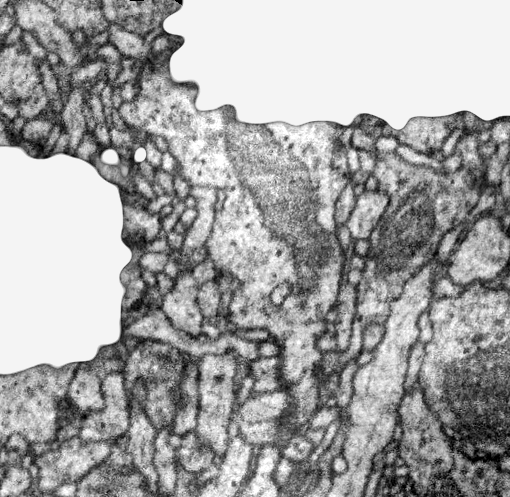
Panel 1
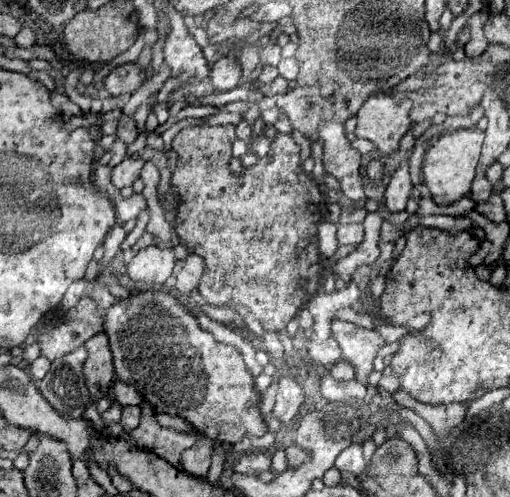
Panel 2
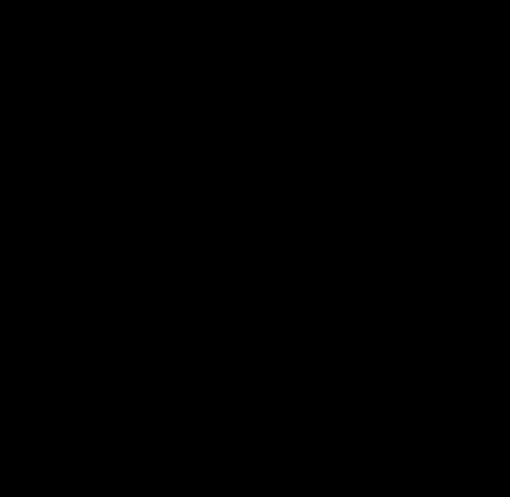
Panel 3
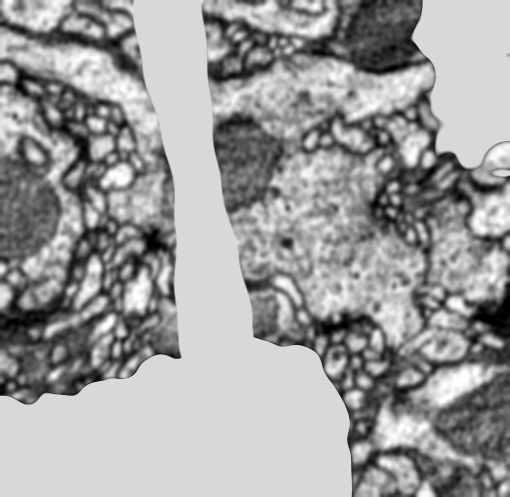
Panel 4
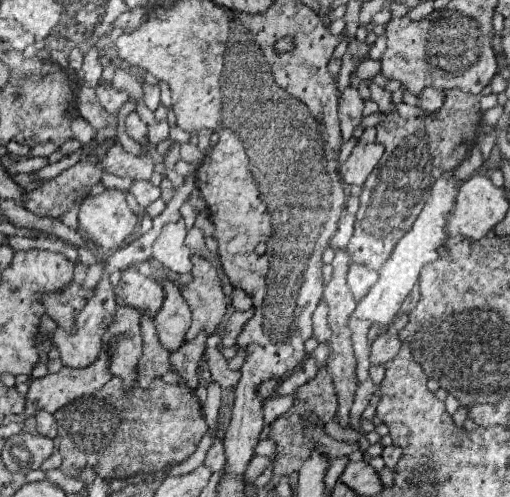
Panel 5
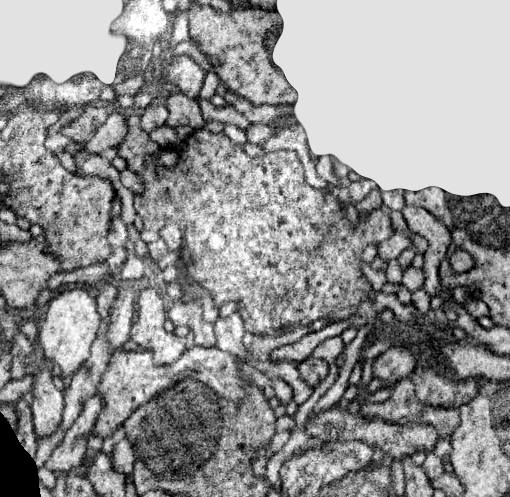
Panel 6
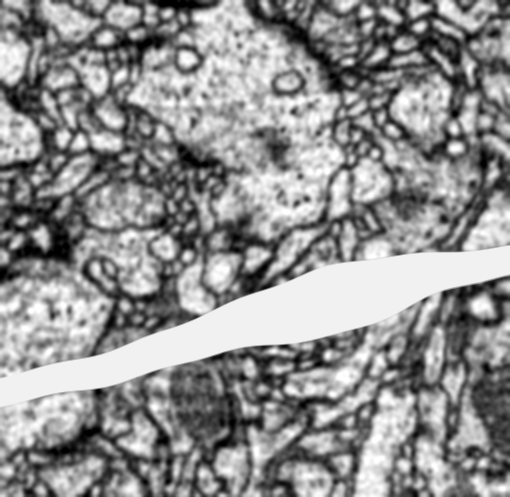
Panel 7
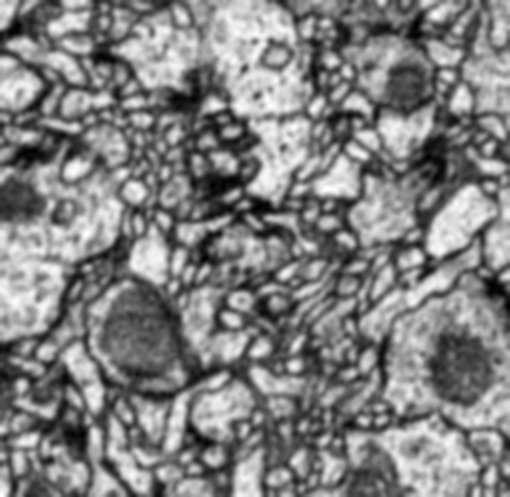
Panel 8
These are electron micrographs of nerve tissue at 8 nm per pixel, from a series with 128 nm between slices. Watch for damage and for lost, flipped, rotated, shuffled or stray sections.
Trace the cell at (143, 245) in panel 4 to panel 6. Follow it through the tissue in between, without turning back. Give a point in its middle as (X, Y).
(359, 189)

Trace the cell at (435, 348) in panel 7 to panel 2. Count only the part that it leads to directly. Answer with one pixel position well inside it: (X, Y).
(398, 193)

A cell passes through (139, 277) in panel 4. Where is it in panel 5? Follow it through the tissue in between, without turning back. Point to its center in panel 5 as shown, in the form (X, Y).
(170, 248)

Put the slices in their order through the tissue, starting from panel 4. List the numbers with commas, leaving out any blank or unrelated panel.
4, 6, 2, 8, 7, 1, 5

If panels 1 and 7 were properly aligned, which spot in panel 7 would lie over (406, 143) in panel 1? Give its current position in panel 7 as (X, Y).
(408, 111)

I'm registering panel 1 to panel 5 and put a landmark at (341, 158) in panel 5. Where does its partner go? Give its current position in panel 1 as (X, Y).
(345, 208)

